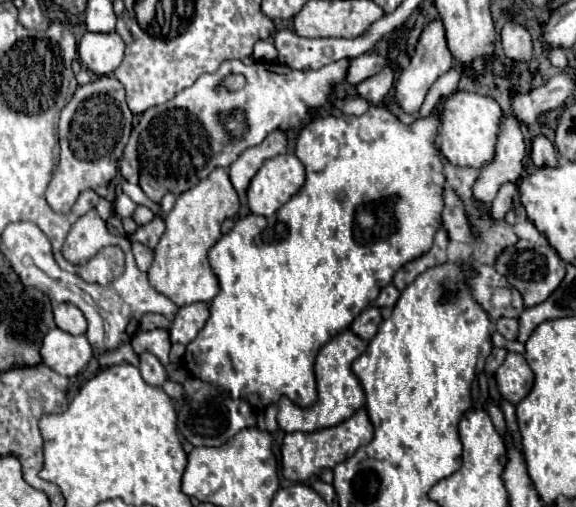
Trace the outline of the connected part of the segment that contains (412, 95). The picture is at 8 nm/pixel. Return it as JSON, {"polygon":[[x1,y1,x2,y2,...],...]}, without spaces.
{"polygon":[[433,20,425,26,417,50,409,62,409,66,405,70,401,70,397,82,395,82,395,98,399,102,399,106,407,112,407,114,417,114,431,84,445,72,449,72,449,68,453,66,453,56,447,48,447,40,445,40,445,30,443,30,443,22,441,20]]}

